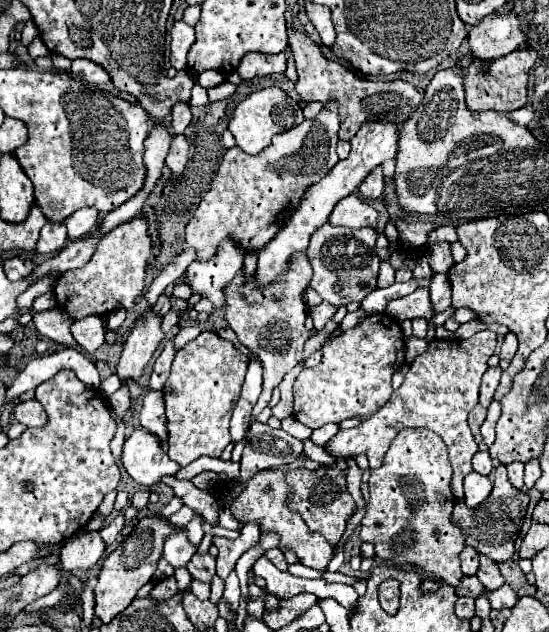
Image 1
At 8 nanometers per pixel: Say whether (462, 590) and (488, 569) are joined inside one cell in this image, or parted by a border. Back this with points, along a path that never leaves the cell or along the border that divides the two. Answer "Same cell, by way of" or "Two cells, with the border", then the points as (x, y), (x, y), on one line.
Two cells, with the border (476, 575), (478, 577), (478, 580), (480, 580), (480, 582), (486, 587), (487, 592)

